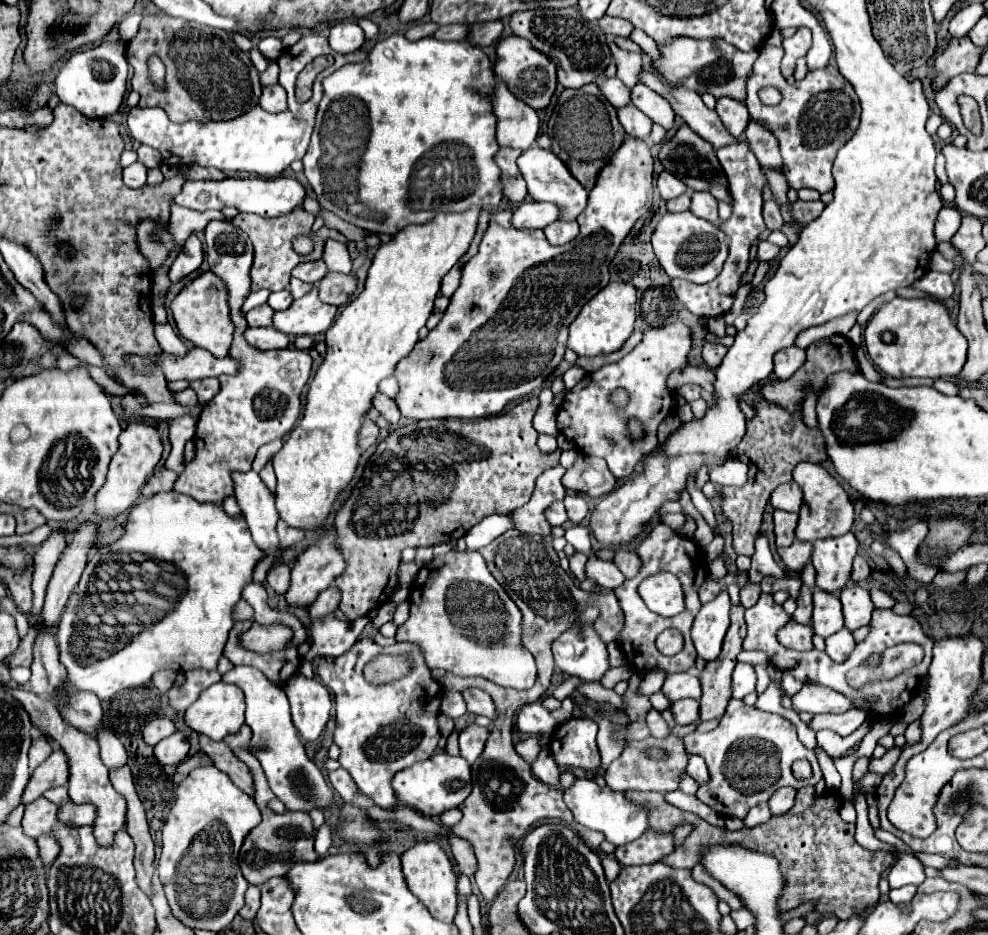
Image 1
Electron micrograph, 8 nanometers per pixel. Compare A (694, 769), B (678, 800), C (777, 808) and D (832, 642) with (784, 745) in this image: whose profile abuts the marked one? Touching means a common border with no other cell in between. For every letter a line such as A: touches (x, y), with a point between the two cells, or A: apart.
A: touches (705, 764)
B: touches (709, 806)
C: touches (780, 788)
D: apart

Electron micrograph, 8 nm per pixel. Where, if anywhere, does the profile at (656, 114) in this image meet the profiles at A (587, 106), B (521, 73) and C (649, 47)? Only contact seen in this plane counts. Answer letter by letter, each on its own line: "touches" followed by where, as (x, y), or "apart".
A: apart
B: apart
C: apart

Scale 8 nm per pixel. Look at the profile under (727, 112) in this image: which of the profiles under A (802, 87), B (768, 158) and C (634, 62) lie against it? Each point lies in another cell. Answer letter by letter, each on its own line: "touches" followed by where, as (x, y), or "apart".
A: touches (747, 110)
B: touches (744, 128)
C: apart

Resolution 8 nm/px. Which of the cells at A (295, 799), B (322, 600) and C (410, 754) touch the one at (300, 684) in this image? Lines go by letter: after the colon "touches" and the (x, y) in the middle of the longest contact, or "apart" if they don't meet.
A: touches (290, 715)
B: apart
C: touches (328, 691)

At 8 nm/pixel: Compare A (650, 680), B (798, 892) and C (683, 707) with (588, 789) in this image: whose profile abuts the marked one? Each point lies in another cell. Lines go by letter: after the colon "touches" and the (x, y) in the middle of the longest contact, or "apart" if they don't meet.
A: apart
B: touches (642, 803)
C: apart

